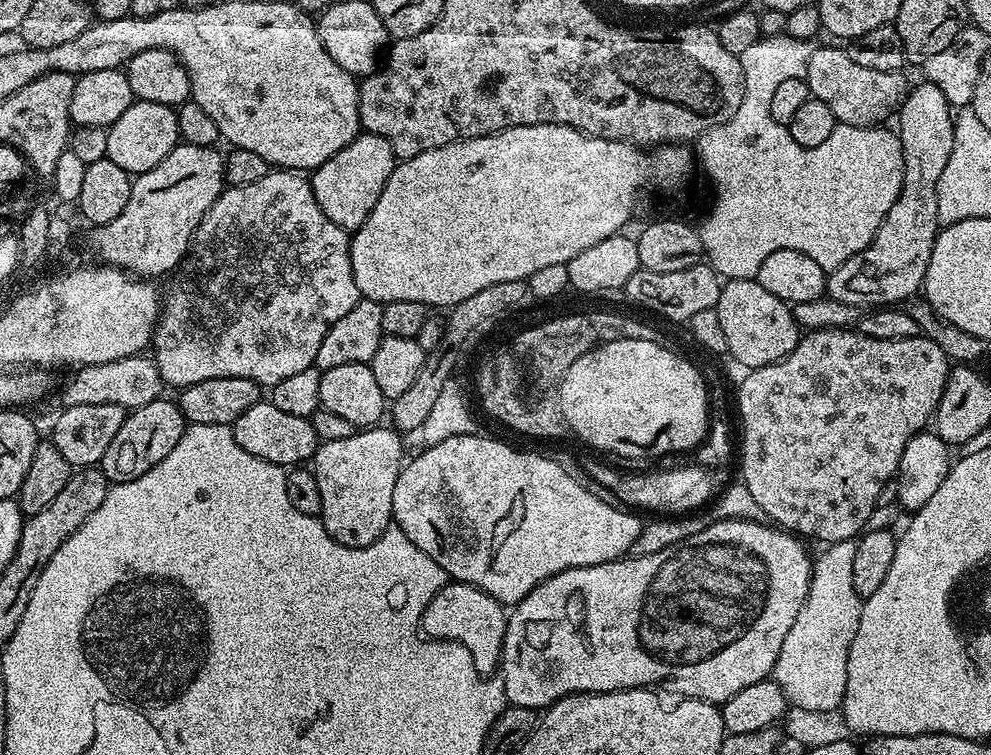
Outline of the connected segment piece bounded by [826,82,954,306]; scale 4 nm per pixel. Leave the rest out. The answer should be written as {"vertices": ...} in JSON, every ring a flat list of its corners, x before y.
{"vertices":[[927,82,913,87,898,113,902,158,904,159,904,181,897,200,878,226,873,240,864,250,854,254,842,266,838,266,826,280,826,288,834,299,859,302,864,306,896,306,901,301,919,293,924,286,926,270,930,266,930,254,934,250,936,235,940,233,941,223,938,218,938,190,936,183,946,170,946,162,950,162,950,150,954,150,954,109,948,103,946,94,938,90,938,86]]}

